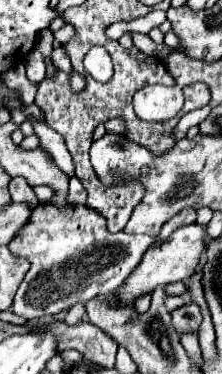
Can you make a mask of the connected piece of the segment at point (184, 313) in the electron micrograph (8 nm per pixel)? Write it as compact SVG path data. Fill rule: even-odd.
M189 302L185 306L179 306L171 312L171 320L173 320L173 328L177 330L177 334L197 334L199 332L199 324L201 324L201 308L195 302Z

